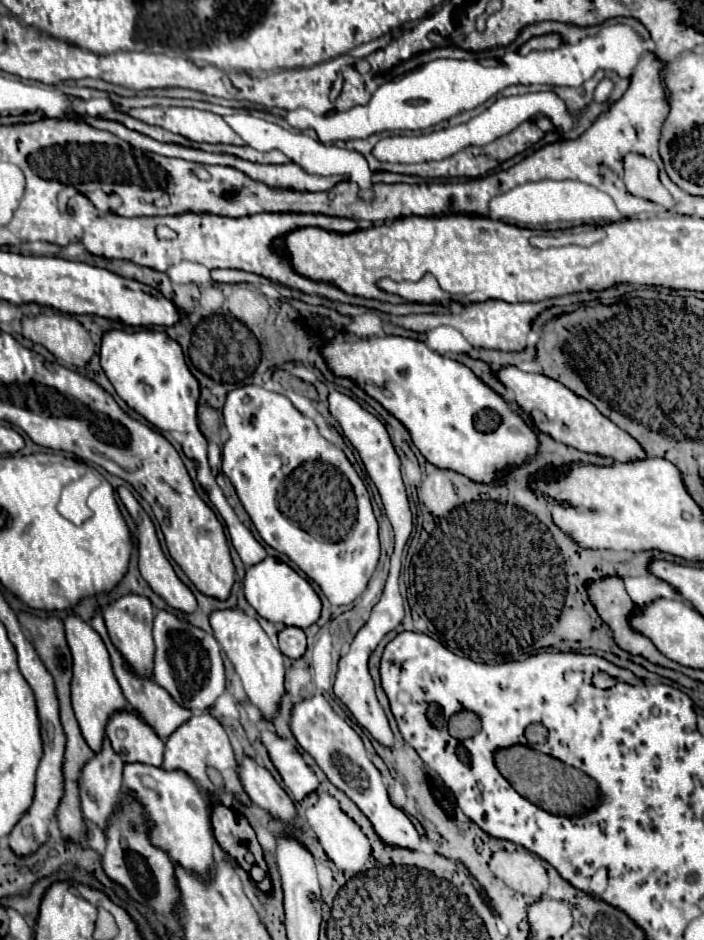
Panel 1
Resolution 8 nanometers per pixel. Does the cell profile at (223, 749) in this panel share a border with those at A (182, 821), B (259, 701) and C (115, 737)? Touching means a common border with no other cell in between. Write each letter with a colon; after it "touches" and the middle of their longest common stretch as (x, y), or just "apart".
A: touches (190, 777)
B: apart
C: touches (163, 753)

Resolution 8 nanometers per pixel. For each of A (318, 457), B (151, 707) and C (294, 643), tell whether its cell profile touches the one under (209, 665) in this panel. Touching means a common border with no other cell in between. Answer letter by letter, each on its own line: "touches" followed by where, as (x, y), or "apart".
A: apart
B: touches (170, 696)
C: apart

